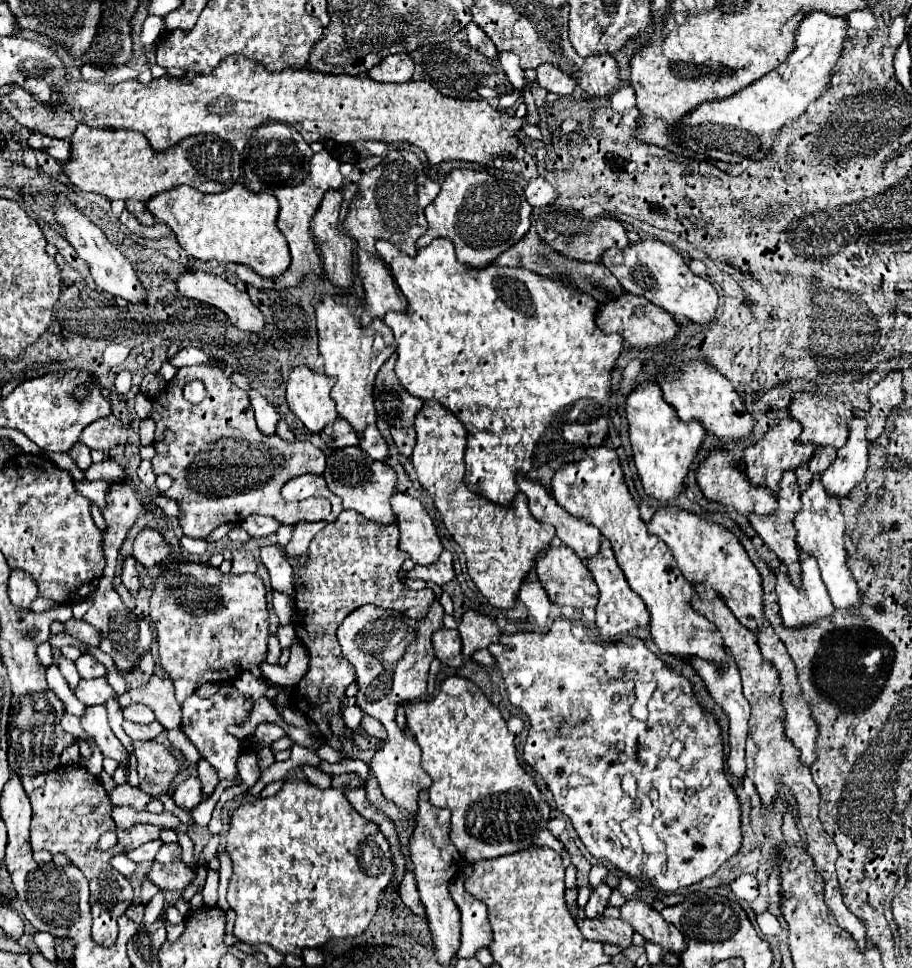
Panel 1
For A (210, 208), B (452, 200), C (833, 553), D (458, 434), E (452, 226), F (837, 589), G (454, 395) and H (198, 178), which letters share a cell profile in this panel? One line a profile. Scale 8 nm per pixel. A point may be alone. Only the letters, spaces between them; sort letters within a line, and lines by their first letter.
A
B E
C F
D
G
H

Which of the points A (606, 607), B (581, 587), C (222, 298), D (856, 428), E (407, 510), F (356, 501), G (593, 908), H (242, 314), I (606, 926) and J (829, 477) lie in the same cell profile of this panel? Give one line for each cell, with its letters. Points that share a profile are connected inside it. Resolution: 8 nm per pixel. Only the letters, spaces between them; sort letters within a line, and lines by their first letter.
A
B
C H
D J
E
F
G
I

